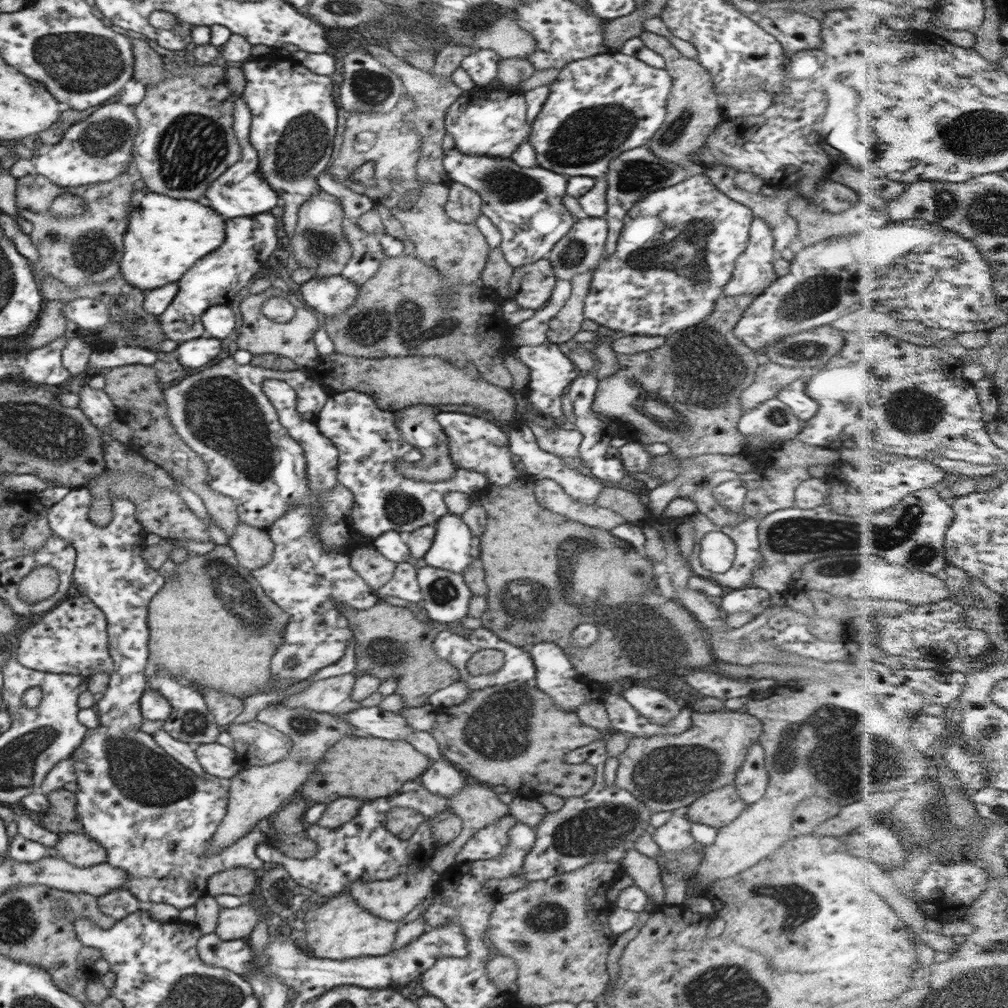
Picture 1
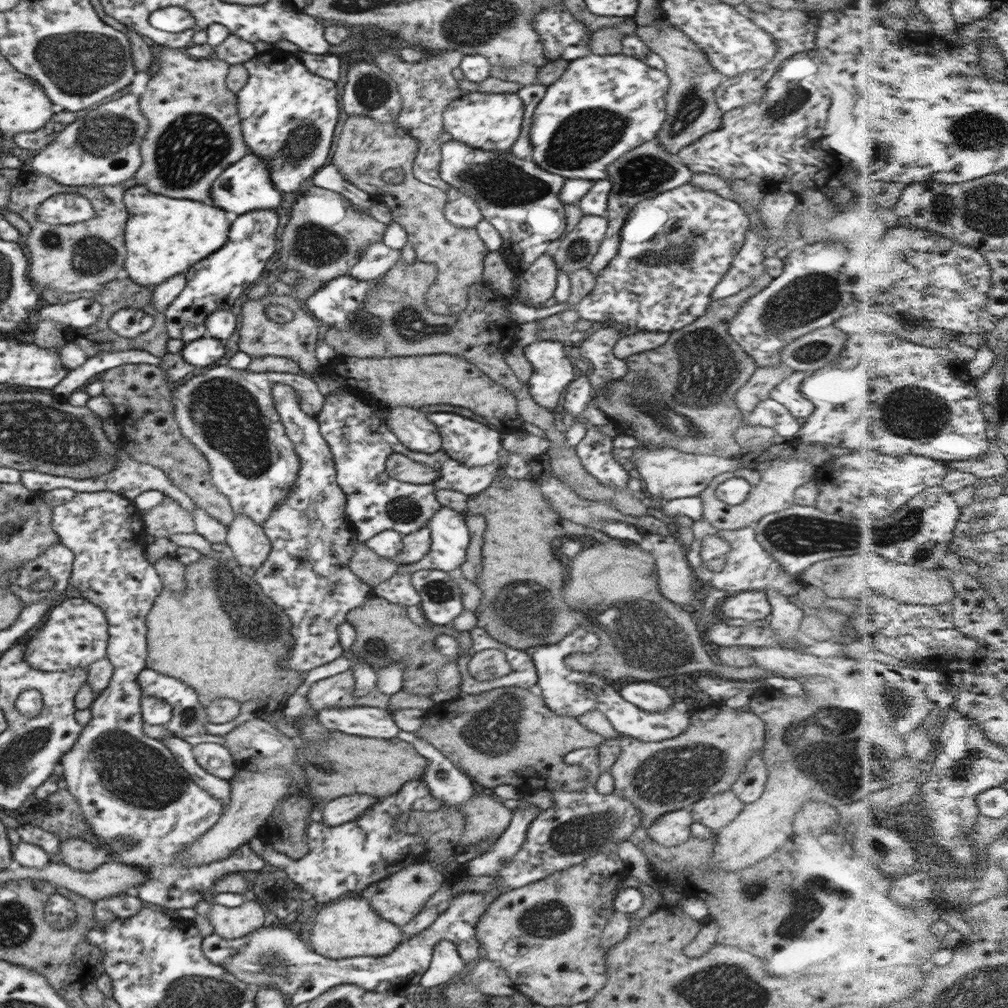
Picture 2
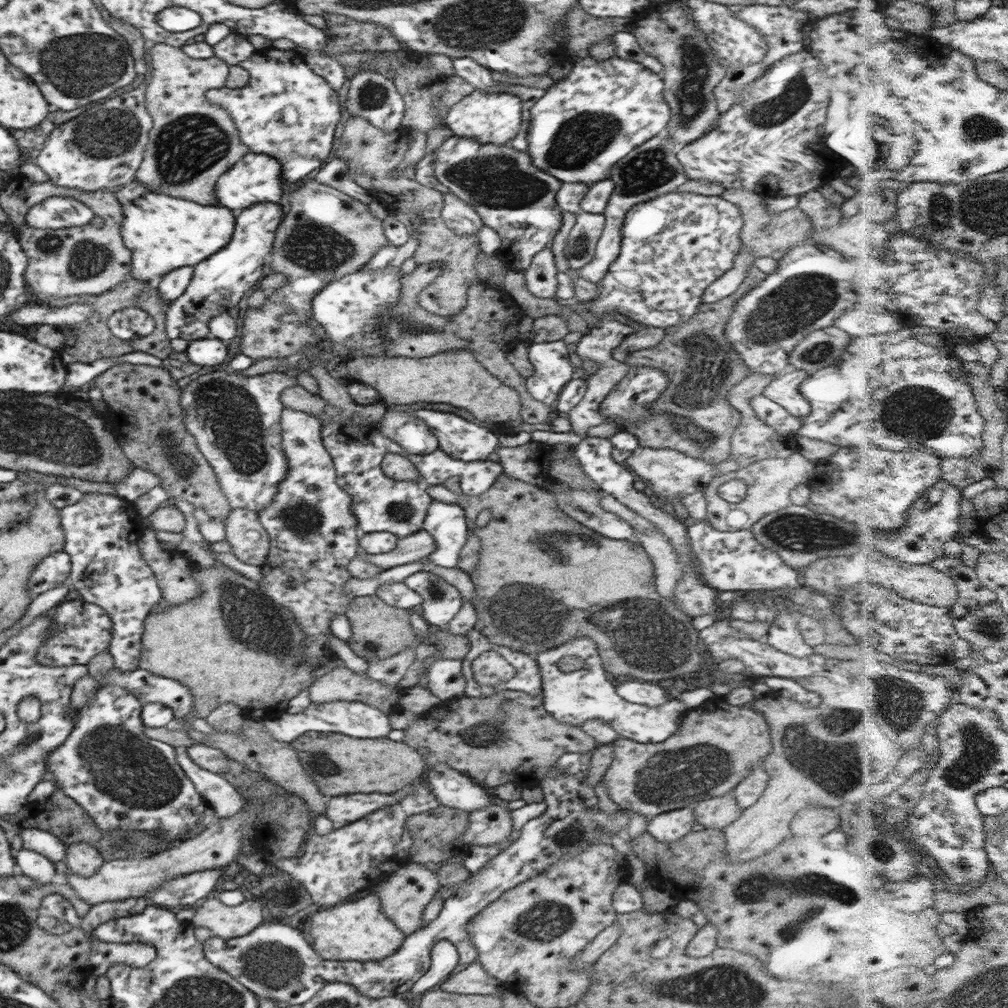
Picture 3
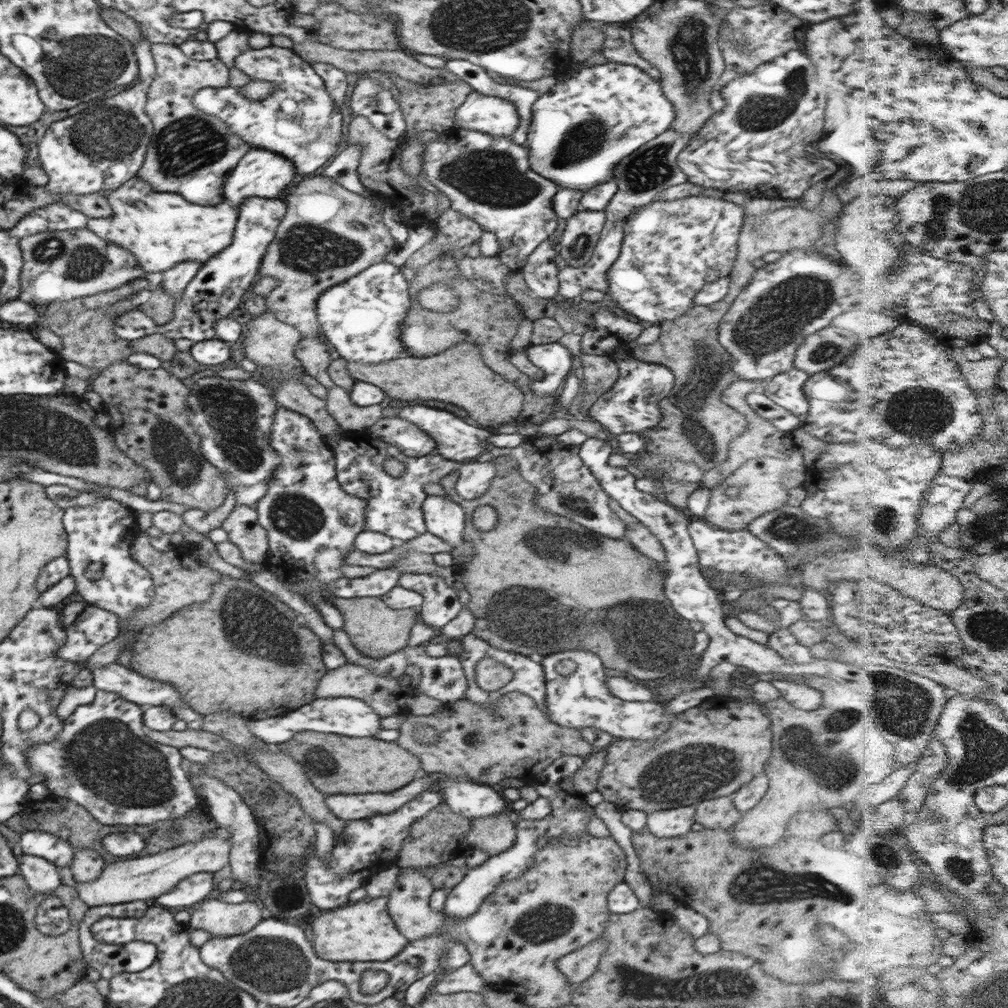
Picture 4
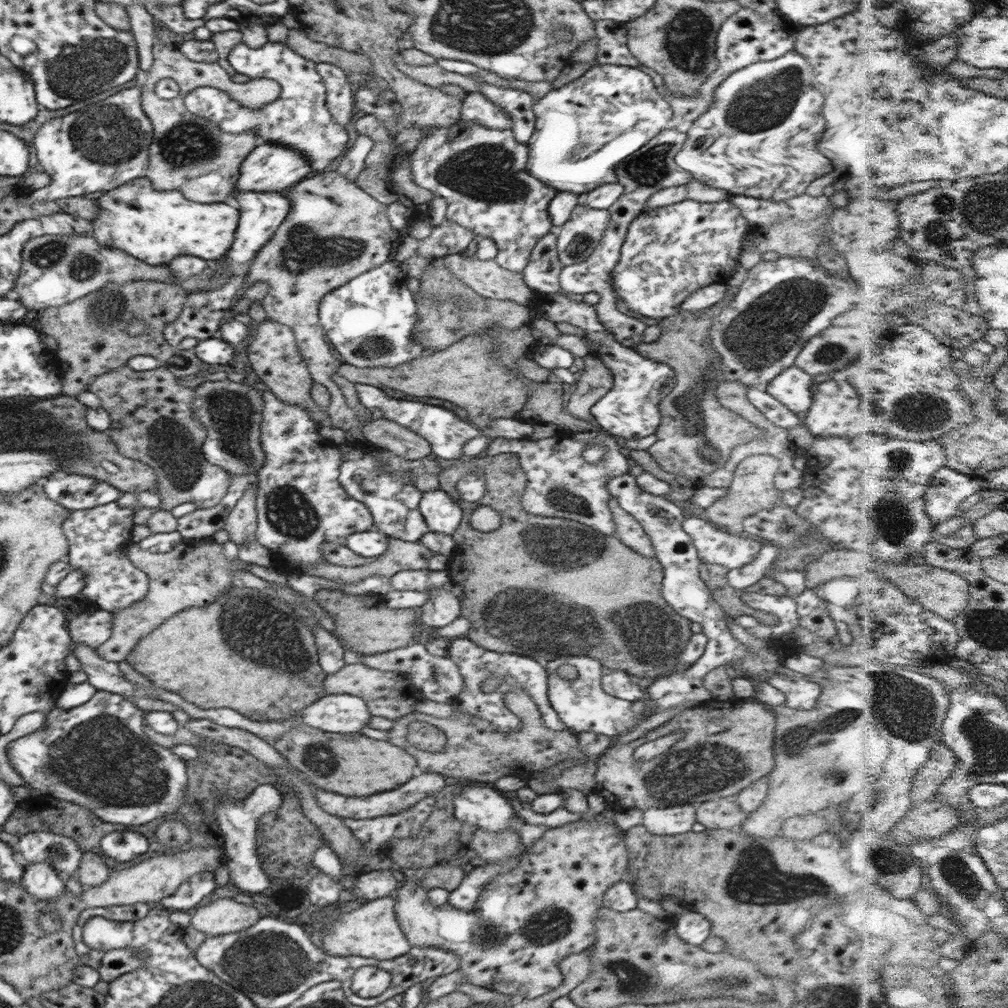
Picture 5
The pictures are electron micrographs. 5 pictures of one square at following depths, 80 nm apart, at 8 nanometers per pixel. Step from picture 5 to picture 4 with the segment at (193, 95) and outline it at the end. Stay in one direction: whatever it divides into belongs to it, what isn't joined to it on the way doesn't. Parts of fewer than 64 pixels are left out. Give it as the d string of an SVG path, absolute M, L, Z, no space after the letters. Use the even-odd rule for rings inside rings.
M271 44L260 49L247 49L240 52L233 59L235 68L249 75L250 80L267 81L276 84L276 89L271 97L263 100L247 100L235 87L213 88L206 86L199 88L191 97L192 105L204 114L218 118L228 131L236 134L248 142L250 146L270 150L279 153L292 162L295 176L315 175L315 171L321 170L327 160L337 152L337 144L341 140L341 122L343 116L339 113L339 106L332 103L328 92L324 87L322 78L315 74L310 63L299 58L290 48L281 48Z

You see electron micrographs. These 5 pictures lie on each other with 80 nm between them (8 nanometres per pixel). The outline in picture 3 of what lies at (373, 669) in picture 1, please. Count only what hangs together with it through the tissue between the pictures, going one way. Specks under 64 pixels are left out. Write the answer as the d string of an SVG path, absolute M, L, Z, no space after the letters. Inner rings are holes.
M377 595L355 597L352 603L348 604L345 615L350 622L351 629L347 644L357 657L366 662L389 658L401 652L405 647L415 647L421 642L440 646L446 635L450 633L445 626L429 625L427 637L425 639L416 638L409 625L409 609L387 606ZM353 604L355 604L355 608L361 608L361 616L367 616L367 620L359 620L359 616L357 616L359 612L353 612Z

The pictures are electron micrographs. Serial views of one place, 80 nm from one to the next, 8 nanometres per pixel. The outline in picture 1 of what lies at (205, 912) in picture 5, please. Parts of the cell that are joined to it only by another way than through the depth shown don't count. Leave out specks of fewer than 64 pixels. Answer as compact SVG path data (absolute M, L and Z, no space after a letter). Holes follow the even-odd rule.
M245 904L233 908L221 906L219 914L217 914L217 926L214 934L224 941L246 940L259 922L259 914L253 912L253 910L252 906Z

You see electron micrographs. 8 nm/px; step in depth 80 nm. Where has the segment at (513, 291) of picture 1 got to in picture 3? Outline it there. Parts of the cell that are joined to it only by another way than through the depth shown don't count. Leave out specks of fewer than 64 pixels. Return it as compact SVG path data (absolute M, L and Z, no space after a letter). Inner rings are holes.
M550 248L536 252L529 266L522 271L527 290L537 298L554 298L556 294L556 270Z

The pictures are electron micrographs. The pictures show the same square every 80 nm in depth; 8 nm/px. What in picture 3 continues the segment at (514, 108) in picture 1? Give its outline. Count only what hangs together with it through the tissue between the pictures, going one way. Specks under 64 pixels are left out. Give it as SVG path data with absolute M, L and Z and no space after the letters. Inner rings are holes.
M473 91L451 106L444 118L446 128L458 137L469 137L478 144L493 143L509 146L519 130L521 105L516 95Z

